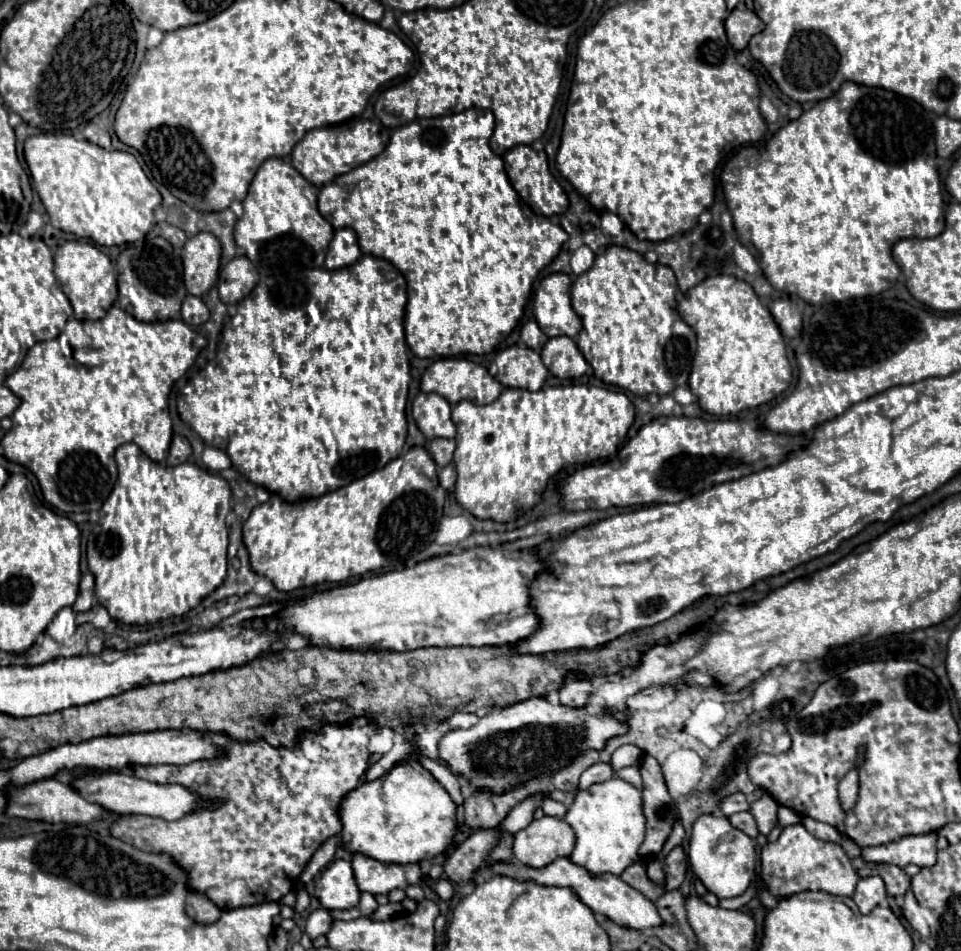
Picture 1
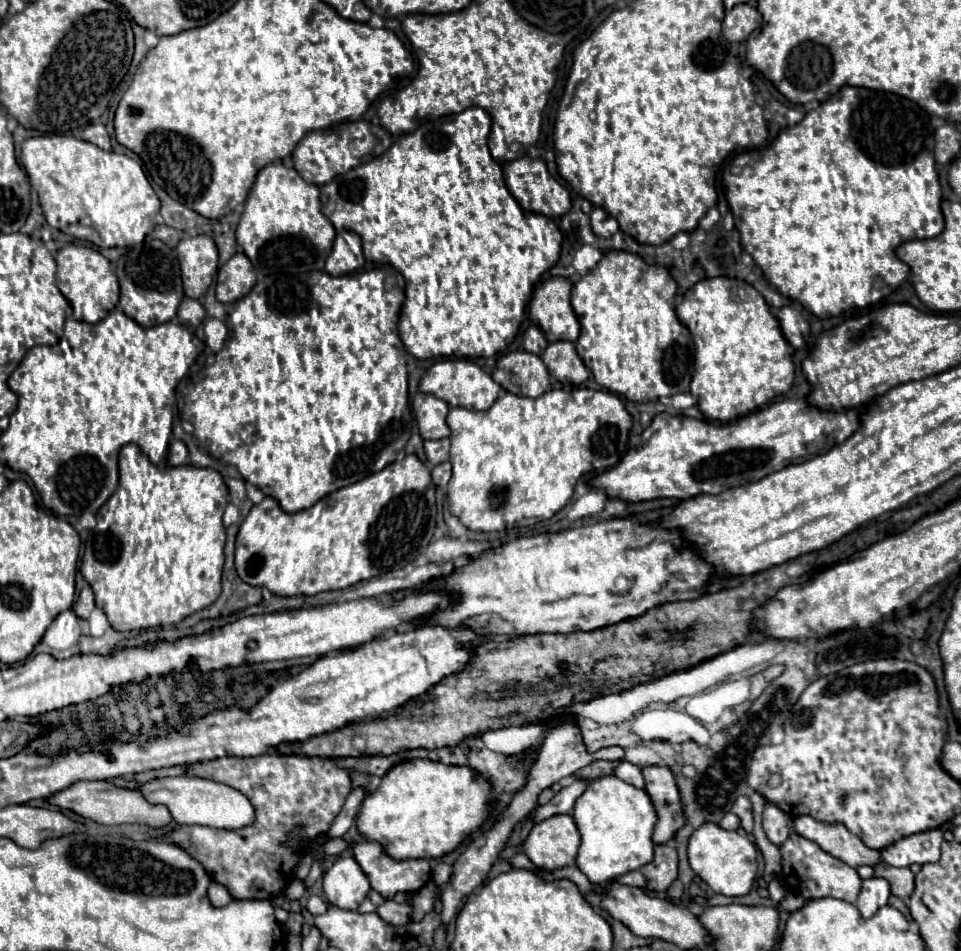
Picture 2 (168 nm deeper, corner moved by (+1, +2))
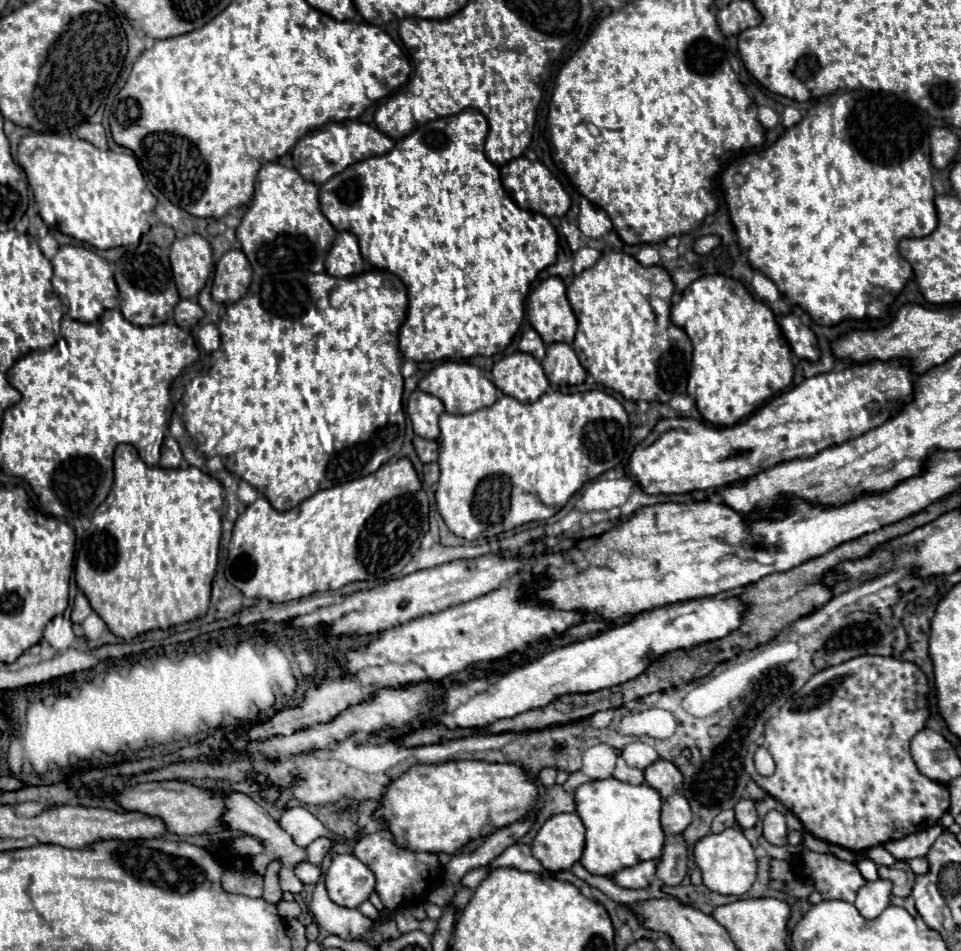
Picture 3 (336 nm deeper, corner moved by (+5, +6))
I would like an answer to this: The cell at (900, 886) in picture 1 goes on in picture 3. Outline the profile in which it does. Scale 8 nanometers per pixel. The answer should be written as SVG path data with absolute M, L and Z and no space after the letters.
M896 861L890 867L882 865L882 867L878 867L878 875L882 879L892 881L892 893L898 895L898 897L908 897L910 895L912 887L914 887L914 877L916 877L906 861Z

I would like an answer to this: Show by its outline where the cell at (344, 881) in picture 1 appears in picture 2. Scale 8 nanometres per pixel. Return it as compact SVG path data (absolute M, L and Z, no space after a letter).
M338 857L334 865L324 873L324 897L328 903L356 911L368 897L370 881L362 867L352 857Z

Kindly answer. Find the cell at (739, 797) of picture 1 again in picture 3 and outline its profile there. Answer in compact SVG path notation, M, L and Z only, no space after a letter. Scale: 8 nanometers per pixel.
M742 797L742 799L736 803L734 811L736 811L736 821L740 823L740 827L742 827L742 829L750 829L750 827L754 827L754 825L758 823L756 805L754 805L754 801L752 801L752 799Z

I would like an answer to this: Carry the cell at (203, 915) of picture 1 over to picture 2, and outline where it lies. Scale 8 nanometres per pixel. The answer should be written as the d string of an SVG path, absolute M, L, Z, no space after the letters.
M212 883L210 889L208 889L208 895L210 895L210 901L214 907L224 907L232 901L232 895L228 895L226 887L220 885L220 883Z

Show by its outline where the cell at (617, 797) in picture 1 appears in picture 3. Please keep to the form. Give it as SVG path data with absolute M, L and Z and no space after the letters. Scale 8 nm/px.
M614 777L590 781L576 791L576 813L586 827L586 845L580 865L592 875L612 877L624 867L662 855L664 833L660 827L660 795L650 785L628 785Z

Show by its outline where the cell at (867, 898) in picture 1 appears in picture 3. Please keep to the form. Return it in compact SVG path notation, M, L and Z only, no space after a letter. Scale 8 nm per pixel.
M886 879L868 881L858 891L858 897L854 901L860 915L866 919L876 919L890 905L890 889L892 889L892 883L888 883Z

